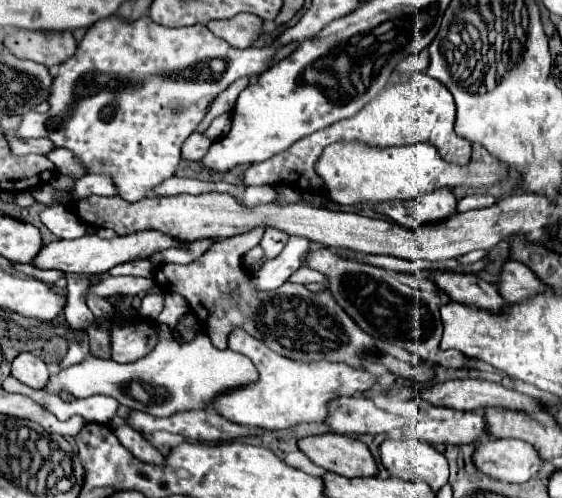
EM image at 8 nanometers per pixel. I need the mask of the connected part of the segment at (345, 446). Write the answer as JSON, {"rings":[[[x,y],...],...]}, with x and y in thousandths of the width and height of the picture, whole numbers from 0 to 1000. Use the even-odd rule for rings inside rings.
{"rings":[[[571,871],[536,880],[528,892],[557,932],[578,940],[582,948],[596,948],[614,960],[671,956],[664,912],[635,880],[610,871]]]}

